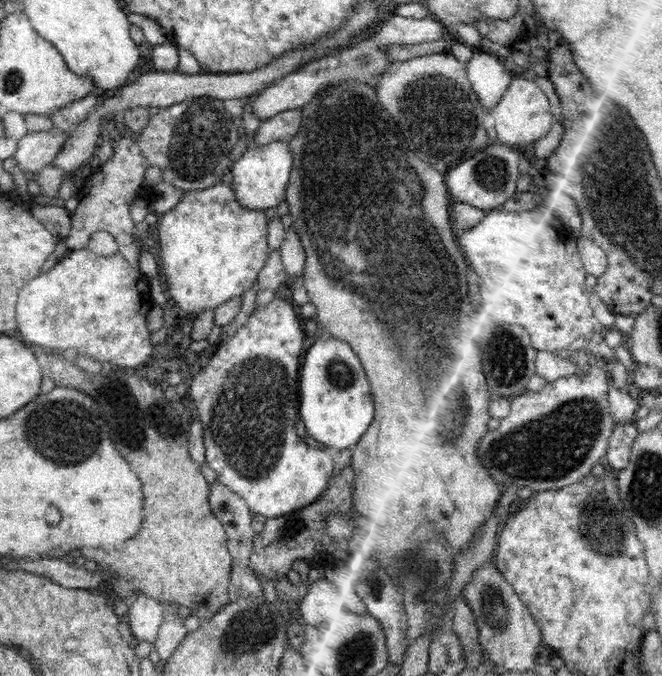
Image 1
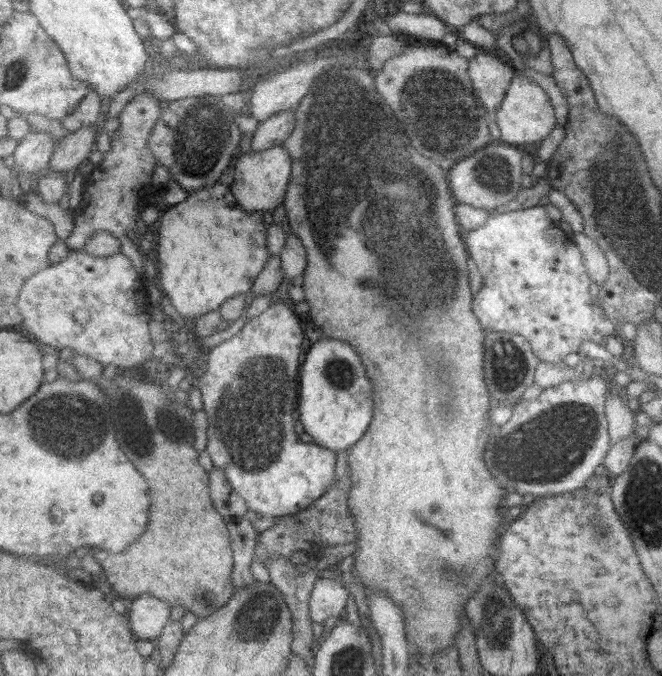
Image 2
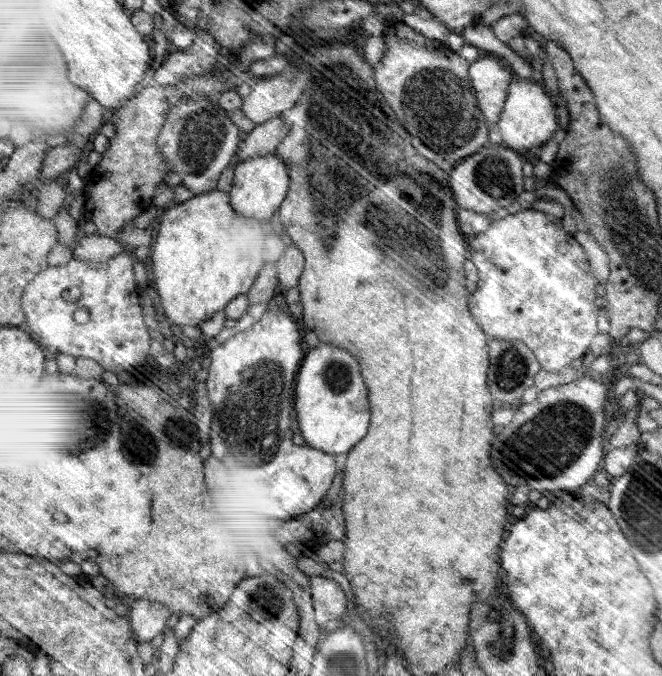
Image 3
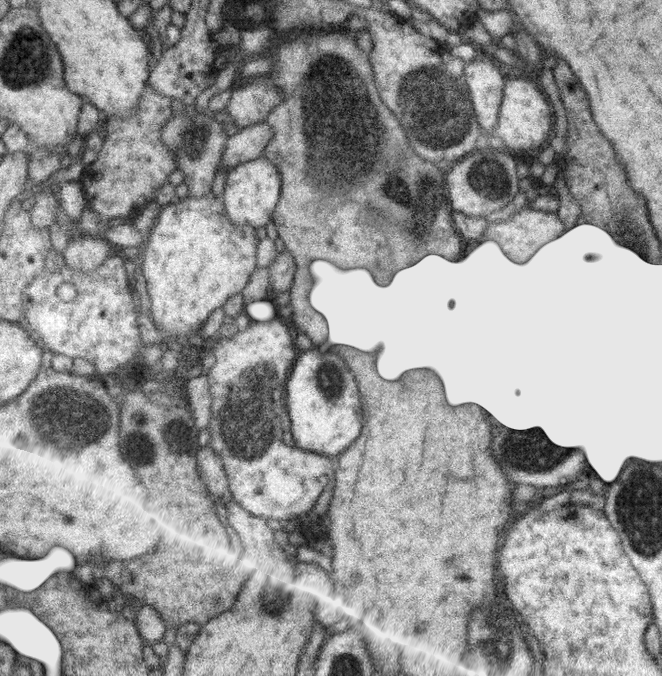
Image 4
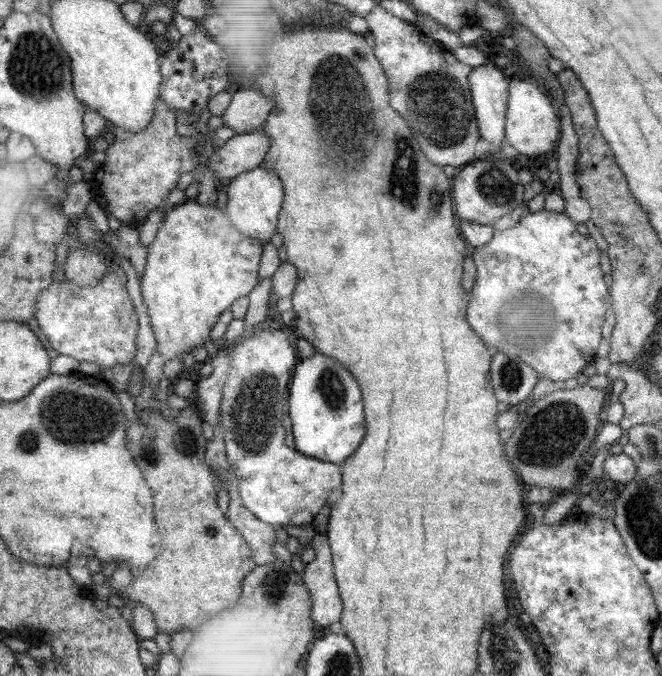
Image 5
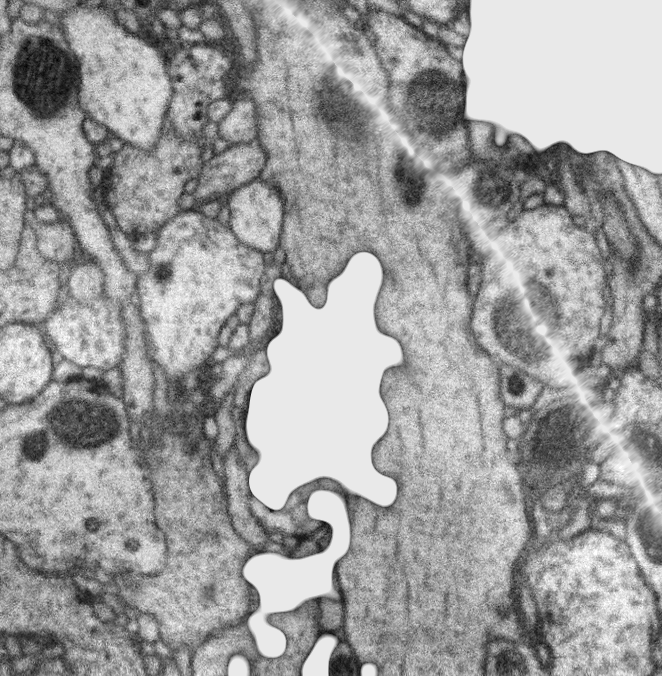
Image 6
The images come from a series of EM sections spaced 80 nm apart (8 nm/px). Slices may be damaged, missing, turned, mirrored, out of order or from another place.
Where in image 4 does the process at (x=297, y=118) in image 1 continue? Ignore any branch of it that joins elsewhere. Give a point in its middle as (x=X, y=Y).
(x=250, y=145)

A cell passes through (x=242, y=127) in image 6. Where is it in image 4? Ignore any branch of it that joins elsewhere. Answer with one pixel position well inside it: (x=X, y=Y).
(x=251, y=105)

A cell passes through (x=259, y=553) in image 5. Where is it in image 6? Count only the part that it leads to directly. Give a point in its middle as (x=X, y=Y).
(x=237, y=475)

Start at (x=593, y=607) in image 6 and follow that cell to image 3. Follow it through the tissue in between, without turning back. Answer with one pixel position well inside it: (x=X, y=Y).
(x=568, y=568)

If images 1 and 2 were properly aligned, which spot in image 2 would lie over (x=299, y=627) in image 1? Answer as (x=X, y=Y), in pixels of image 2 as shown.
(x=301, y=623)

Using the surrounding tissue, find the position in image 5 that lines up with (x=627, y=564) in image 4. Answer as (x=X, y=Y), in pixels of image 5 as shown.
(x=632, y=566)

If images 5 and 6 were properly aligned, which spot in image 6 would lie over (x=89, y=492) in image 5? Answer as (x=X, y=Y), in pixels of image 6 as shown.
(x=93, y=497)

